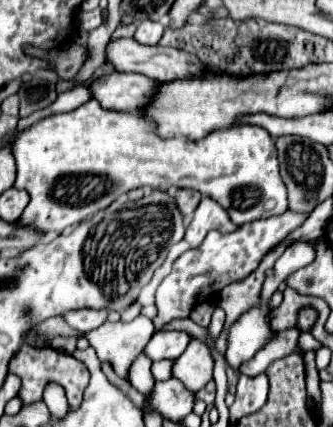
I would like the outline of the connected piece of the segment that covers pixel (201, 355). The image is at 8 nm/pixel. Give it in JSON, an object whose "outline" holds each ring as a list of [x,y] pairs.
{"outline":[[[193,338],[187,350],[175,360],[173,376],[179,378],[189,390],[199,392],[213,378],[213,358],[207,344]]]}

